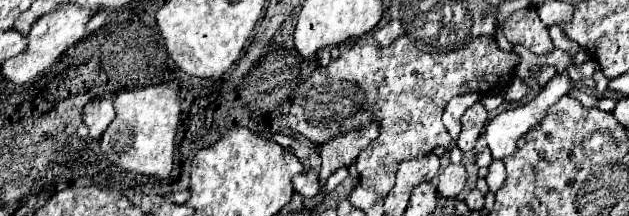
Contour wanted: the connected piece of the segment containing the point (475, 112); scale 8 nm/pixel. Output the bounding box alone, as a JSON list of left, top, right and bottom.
[458,103,488,153]

